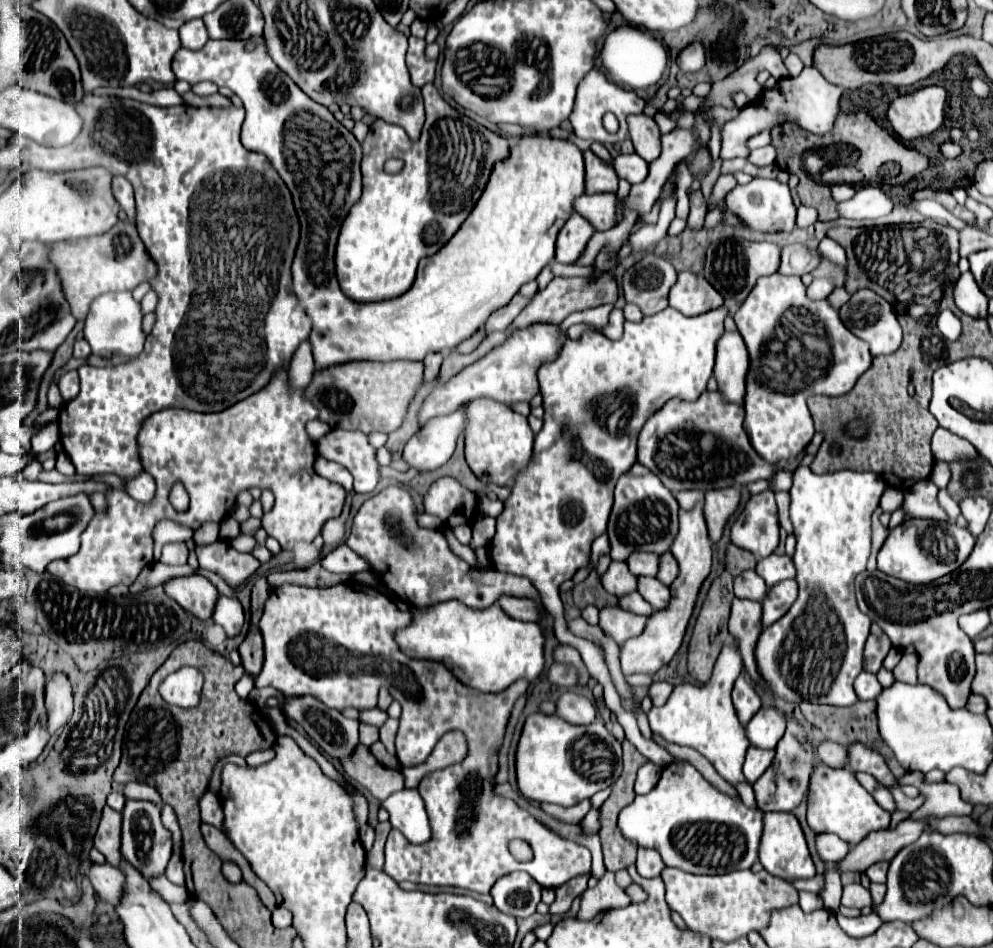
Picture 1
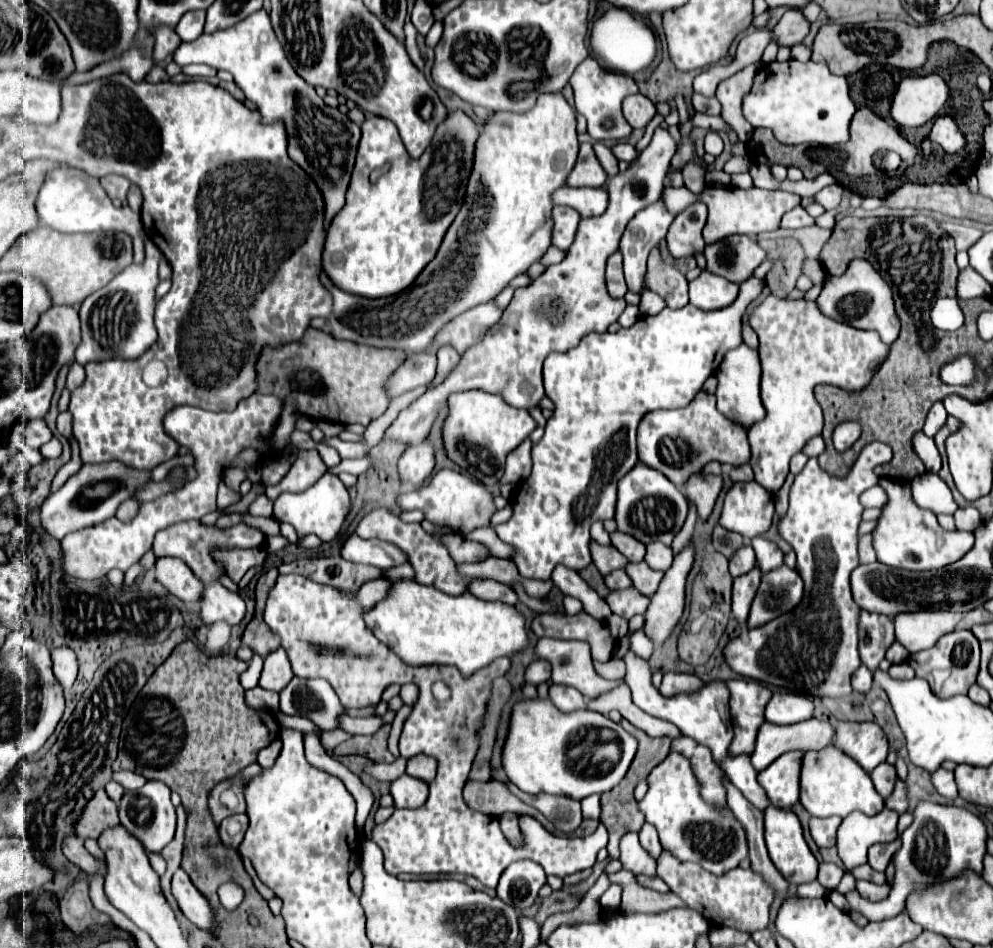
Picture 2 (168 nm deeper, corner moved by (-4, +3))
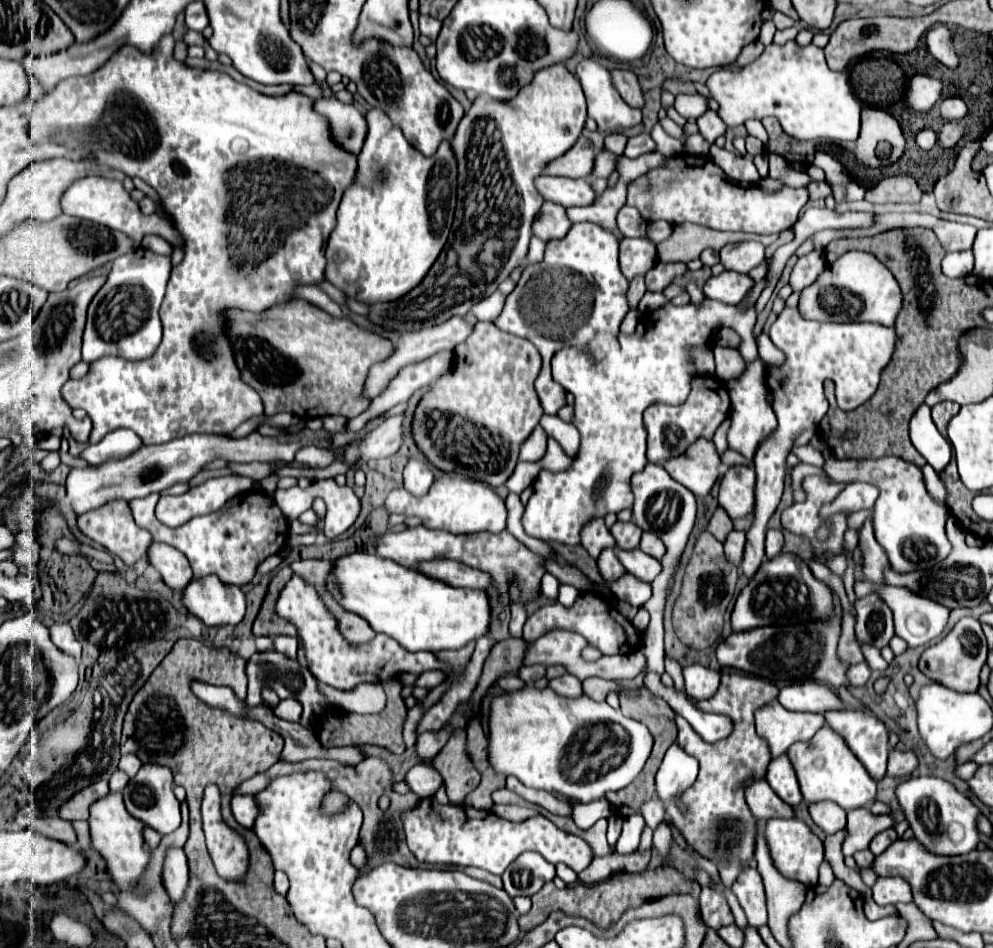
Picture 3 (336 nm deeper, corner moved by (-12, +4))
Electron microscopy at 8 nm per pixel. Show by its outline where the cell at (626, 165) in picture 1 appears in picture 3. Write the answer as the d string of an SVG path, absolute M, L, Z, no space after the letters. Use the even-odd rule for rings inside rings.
M610 134L610 136L606 136L604 146L606 146L610 152L614 152L614 154L620 156L620 154L624 154L626 142L628 142L628 138L626 138L624 134Z

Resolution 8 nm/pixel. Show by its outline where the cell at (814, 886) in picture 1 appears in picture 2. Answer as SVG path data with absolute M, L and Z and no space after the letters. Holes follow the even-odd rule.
M820 863L818 881L820 881L828 891L836 889L836 885L838 885L840 879L842 879L842 875L844 875L844 869L842 869L842 867L838 867L838 865L834 865L834 863Z

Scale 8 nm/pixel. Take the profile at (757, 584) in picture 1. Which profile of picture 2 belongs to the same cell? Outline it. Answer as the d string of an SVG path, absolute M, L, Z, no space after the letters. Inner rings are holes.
M750 545L740 547L740 551L736 551L736 555L732 555L728 565L730 565L730 575L734 575L734 577L748 573L752 567L756 567L754 549Z

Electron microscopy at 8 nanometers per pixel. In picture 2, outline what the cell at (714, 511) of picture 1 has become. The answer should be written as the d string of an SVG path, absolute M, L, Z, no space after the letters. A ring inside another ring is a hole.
M700 471L700 475L692 475L692 479L688 479L688 483L684 483L684 495L696 505L698 515L702 519L708 519L708 515L712 513L714 501L722 489L722 477L720 475L704 475Z

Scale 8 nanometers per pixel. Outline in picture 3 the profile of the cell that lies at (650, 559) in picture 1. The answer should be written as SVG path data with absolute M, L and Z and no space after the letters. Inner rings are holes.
M616 522L610 532L616 538L620 550L636 550L640 546L642 530L634 522Z

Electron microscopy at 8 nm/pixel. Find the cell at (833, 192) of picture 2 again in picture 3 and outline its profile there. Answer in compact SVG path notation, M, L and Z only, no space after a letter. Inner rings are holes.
M810 182L808 184L808 192L810 192L810 200L820 200L820 198L828 198L832 196L832 190L826 182Z

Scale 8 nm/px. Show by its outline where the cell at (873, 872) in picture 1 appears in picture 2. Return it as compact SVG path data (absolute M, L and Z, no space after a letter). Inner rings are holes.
M900 839L892 843L876 843L868 849L868 865L876 871L884 871L886 865L890 863L892 855L900 849Z

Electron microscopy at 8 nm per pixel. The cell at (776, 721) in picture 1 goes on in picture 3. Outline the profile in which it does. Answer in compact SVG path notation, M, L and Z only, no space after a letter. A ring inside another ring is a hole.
M804 682L796 686L786 686L778 694L778 702L792 712L830 712L840 710L840 698L826 686L818 682Z

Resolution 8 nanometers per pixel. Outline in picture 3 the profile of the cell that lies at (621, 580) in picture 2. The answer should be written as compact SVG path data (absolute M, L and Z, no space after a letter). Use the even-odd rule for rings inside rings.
M604 550L604 554L600 554L598 568L600 568L600 574L606 582L614 582L616 578L622 578L626 572L624 566L620 564L620 560L616 558L614 550Z

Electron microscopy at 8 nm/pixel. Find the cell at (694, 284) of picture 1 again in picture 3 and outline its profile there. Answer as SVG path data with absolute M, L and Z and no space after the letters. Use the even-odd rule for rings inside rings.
M724 270L720 276L712 276L706 280L704 296L724 304L740 304L752 286L754 280L750 276Z

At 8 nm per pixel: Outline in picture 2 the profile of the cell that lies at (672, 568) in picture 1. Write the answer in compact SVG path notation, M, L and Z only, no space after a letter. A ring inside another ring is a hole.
M648 543L646 545L646 555L644 555L644 561L652 567L652 569L658 569L658 571L668 571L668 567L672 565L672 549L666 547L664 543Z

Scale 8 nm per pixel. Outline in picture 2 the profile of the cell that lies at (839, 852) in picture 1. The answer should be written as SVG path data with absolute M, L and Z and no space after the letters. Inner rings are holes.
M810 817L810 835L816 841L818 847L834 847L836 845L836 829L840 825L840 817L828 817L828 819L816 819Z

